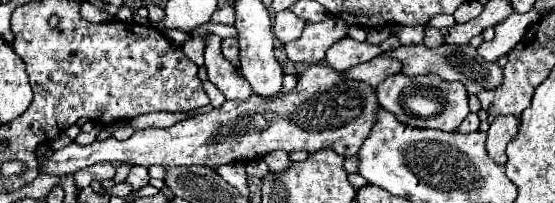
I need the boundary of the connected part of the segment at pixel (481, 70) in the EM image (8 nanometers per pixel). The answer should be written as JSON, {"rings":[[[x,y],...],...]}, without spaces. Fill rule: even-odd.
{"rings":[[[412,45],[412,47],[398,47],[390,53],[382,53],[382,55],[394,55],[394,59],[402,59],[402,63],[406,63],[404,67],[404,73],[406,75],[438,75],[446,81],[460,81],[468,95],[476,95],[478,91],[490,91],[490,89],[496,89],[502,85],[502,67],[498,63],[490,63],[490,61],[484,61],[474,47],[470,45],[440,45],[436,49],[428,49],[424,45]]]}

